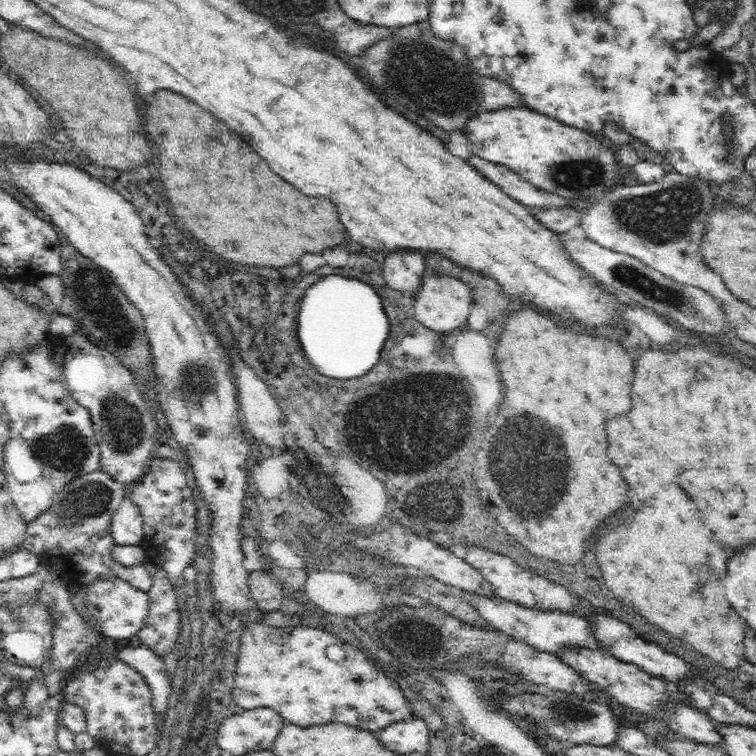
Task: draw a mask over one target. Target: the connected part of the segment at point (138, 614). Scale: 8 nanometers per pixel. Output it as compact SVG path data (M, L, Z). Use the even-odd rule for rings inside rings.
M100 580L87 589L90 608L102 621L102 631L112 638L132 638L146 622L149 613L149 595L136 591L124 580Z

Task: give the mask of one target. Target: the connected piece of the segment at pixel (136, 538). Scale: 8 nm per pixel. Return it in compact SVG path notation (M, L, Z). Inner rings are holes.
M127 495L110 520L110 531L115 544L144 544L144 524L138 505Z

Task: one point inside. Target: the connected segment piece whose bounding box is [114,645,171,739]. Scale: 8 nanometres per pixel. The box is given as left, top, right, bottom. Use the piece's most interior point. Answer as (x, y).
(142, 660)

